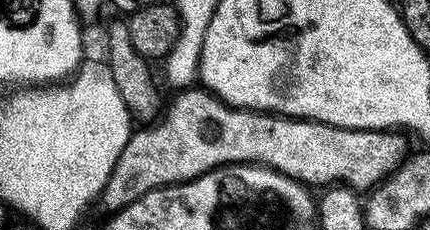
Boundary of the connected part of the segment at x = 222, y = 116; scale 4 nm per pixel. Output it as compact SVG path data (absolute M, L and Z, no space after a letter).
M187 88L173 96L175 98L171 100L170 107L167 110L165 107L156 124L143 125L146 126L143 130L135 129L124 152L120 152L120 160L116 160L116 168L112 168L112 176L108 176L108 184L104 184L102 189L100 206L106 212L122 210L153 190L191 182L216 168L241 162L267 166L311 188L345 184L353 190L369 192L408 157L407 135L398 130L349 130L323 122L311 122L308 118L285 118L283 114L267 114L264 110L245 110L221 102L205 88Z

